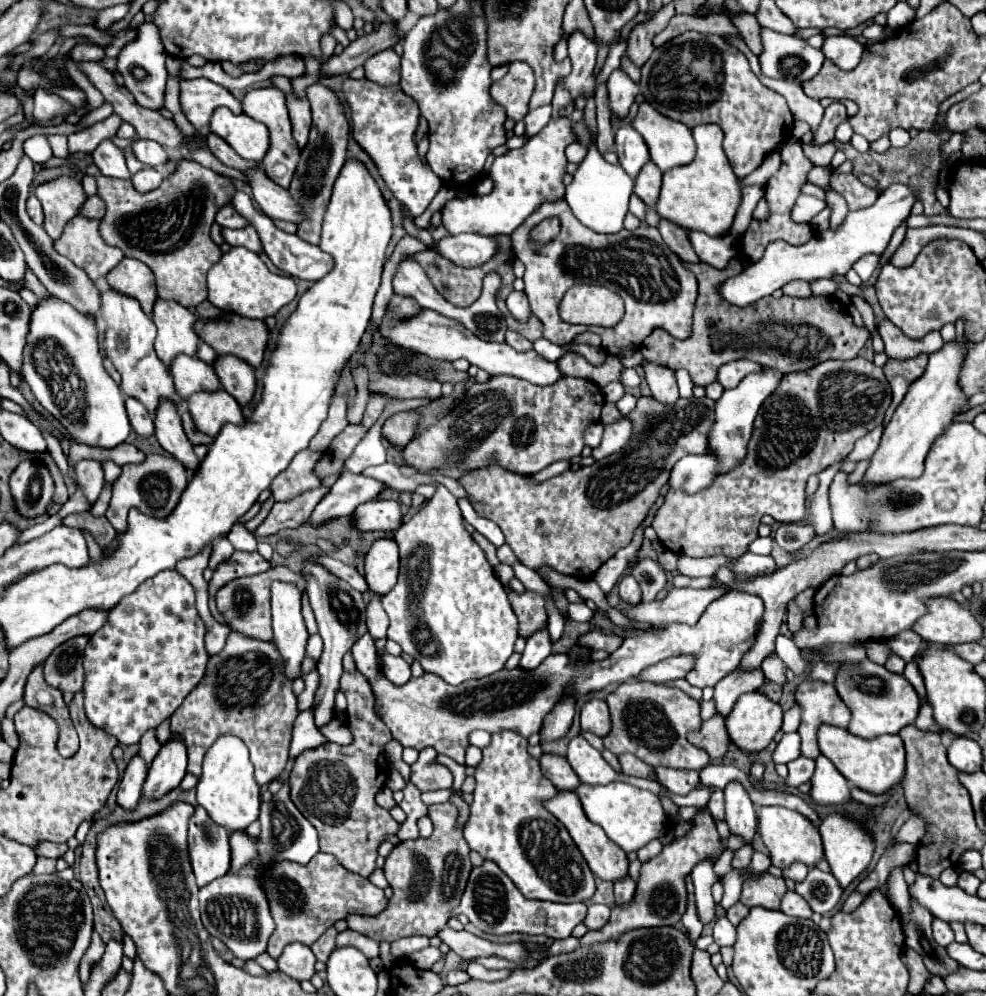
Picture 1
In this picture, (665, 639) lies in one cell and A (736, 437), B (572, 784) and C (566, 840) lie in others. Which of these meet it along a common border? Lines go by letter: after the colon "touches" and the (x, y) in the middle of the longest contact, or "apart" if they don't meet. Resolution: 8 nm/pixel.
A: apart
B: apart
C: touches (511, 731)

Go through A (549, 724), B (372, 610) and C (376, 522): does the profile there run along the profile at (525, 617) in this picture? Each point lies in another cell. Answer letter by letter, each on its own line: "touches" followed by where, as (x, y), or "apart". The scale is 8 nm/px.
A: apart
B: apart
C: apart

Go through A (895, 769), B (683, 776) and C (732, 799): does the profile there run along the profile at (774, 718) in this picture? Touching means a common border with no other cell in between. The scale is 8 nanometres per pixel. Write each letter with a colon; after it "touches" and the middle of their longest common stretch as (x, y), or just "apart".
A: apart
B: apart
C: apart

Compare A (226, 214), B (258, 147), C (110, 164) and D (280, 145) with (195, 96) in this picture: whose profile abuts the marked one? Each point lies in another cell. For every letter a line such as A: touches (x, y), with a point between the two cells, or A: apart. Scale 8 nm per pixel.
A: apart
B: touches (220, 107)
C: apart
D: touches (241, 105)

